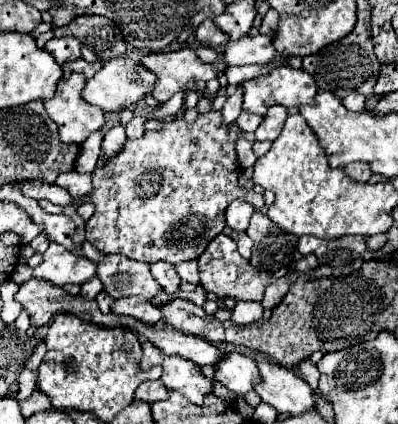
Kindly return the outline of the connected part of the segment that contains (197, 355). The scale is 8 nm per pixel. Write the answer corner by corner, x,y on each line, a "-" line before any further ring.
143,326
143,336
149,342
153,342
157,348
161,348
165,354
177,354
177,356
183,356
195,364
215,366
223,358
223,352
217,346
209,344
207,340
203,340
199,336
183,334
173,328
157,330
151,326

